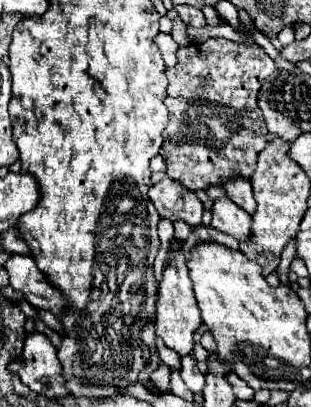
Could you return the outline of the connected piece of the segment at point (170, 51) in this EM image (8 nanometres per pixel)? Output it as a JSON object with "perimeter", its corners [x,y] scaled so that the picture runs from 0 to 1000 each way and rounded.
{"perimeter":[[[511,79],[511,84],[498,88],[498,108],[505,108],[511,123],[518,123],[518,138],[524,138],[524,147],[531,147],[531,162],[550,167],[550,162],[569,152],[569,143],[563,143],[569,103],[550,93],[550,84]]]}

